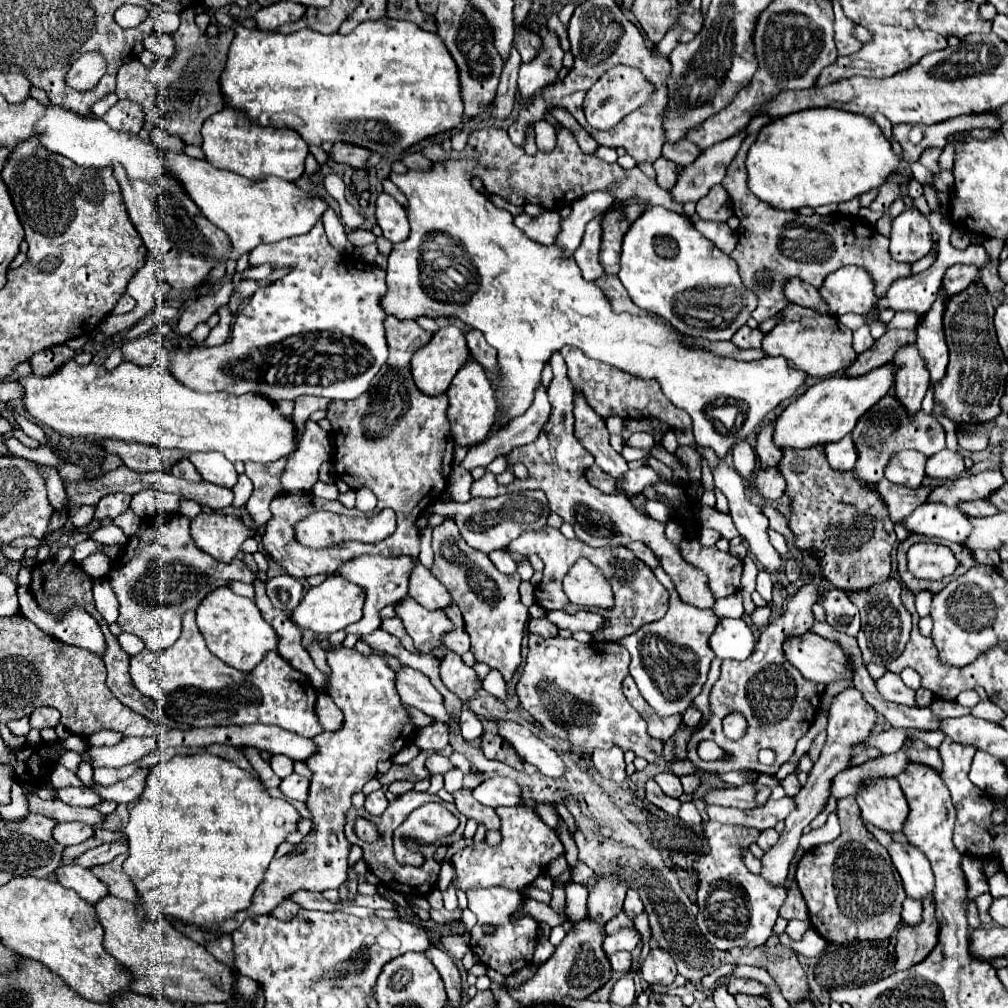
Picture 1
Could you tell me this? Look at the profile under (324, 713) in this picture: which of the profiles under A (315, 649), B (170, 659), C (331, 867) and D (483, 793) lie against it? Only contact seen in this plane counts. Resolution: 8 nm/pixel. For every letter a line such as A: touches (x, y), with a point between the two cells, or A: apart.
A: apart
B: touches (317, 714)
C: touches (341, 713)
D: apart

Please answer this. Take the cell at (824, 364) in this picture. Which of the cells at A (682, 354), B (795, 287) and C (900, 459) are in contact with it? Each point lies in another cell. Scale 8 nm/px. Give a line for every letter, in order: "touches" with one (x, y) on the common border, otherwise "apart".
A: touches (788, 364)
B: touches (808, 307)
C: apart

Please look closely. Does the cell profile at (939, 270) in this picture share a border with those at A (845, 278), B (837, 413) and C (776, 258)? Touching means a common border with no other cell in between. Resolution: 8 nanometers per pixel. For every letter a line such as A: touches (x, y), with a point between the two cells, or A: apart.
A: touches (876, 305)
B: apart
C: touches (892, 284)

